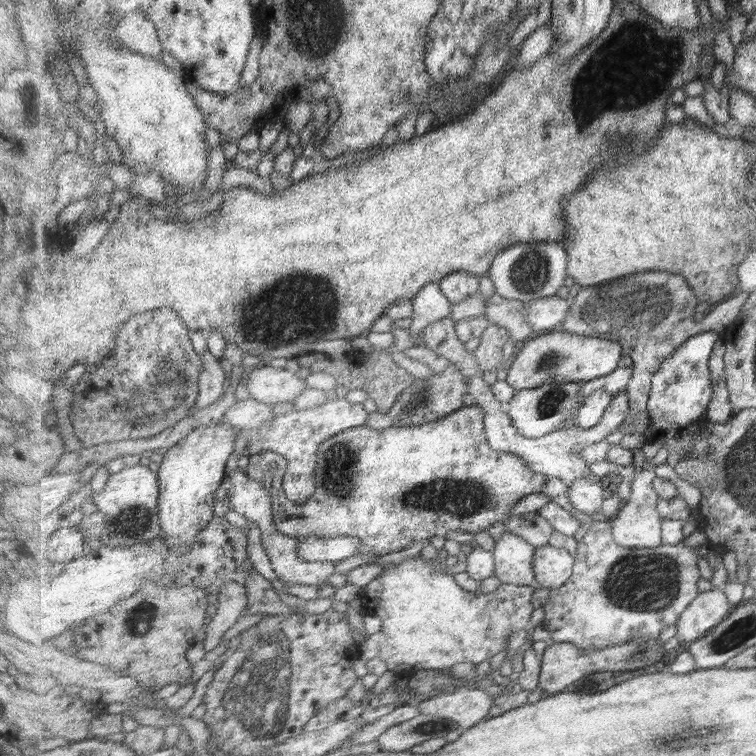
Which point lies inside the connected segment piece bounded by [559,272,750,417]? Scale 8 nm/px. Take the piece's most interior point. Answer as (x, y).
(653, 315)

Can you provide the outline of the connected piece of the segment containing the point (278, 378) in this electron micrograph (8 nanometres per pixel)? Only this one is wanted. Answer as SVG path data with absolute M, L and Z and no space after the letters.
M260 364L247 373L247 388L255 400L279 404L295 400L301 392L305 392L307 384L294 372Z

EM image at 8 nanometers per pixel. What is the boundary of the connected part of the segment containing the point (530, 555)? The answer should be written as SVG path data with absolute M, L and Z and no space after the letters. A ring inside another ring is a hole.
M505 531L495 542L493 550L496 564L494 575L505 584L533 584L537 581L534 569L536 549L524 538Z

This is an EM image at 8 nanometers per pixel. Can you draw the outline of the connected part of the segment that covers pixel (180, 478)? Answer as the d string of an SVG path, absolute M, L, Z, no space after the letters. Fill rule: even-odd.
M222 421L212 428L197 426L195 432L191 432L187 438L183 438L163 454L163 461L157 470L160 482L158 516L162 530L162 535L157 539L163 539L172 551L184 551L197 540L198 534L207 528L207 524L214 516L215 492L219 490L221 482L229 476L228 460L235 451L235 427Z

